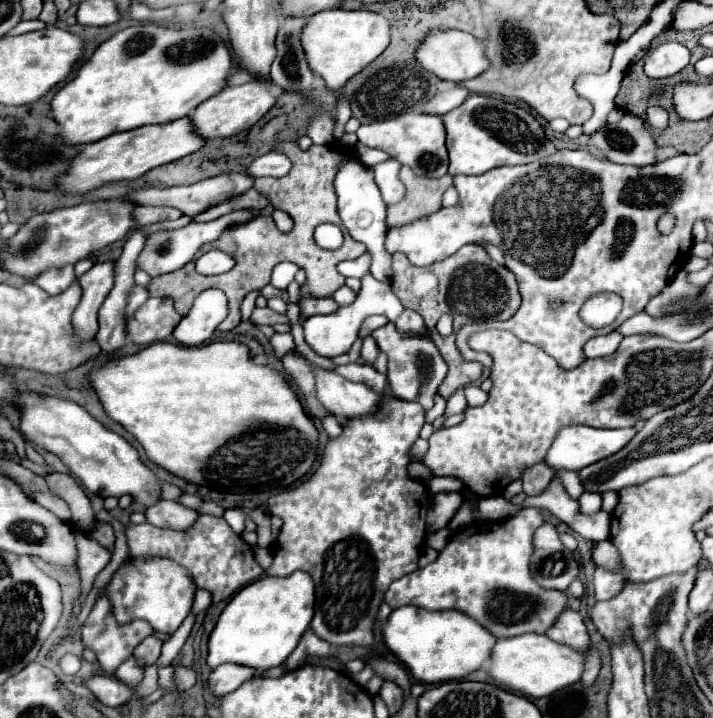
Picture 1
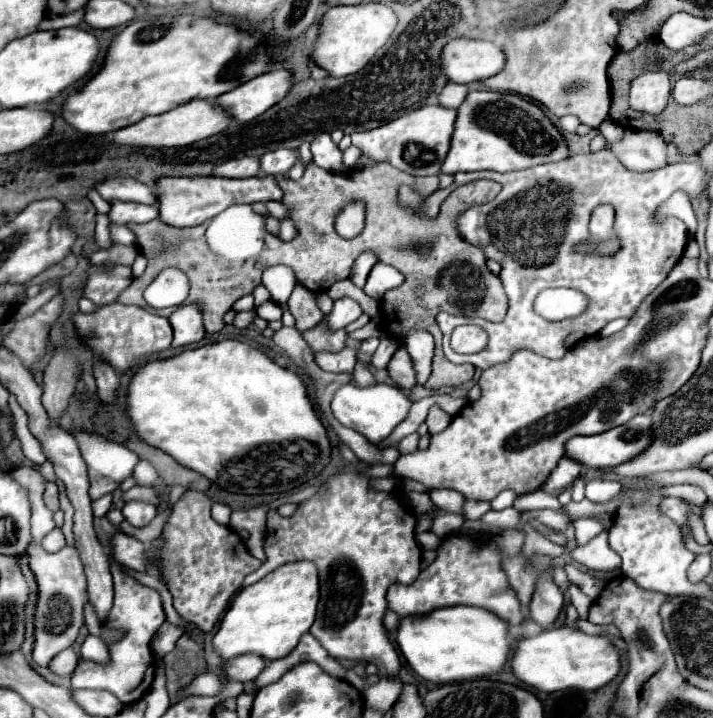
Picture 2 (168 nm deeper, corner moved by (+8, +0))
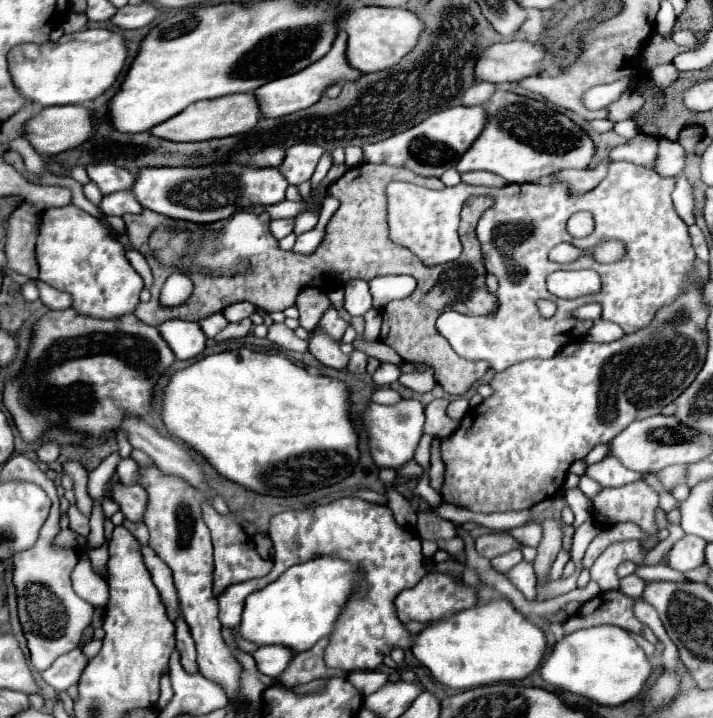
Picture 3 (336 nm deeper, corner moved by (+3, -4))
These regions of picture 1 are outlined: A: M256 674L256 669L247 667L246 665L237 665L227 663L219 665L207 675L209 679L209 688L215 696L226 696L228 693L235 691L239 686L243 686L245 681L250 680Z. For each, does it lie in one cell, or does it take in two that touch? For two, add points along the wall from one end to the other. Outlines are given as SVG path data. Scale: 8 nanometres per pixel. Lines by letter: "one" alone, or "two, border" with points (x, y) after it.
A: one

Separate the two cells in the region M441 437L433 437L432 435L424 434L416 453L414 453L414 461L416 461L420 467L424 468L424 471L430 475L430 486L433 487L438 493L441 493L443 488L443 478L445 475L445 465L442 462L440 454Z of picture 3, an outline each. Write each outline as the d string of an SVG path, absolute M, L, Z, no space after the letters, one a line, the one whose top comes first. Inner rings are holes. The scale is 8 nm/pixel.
M424 434L422 435L422 439L420 439L420 443L418 443L418 447L416 448L416 453L414 453L414 461L416 461L420 467L424 468L424 471L428 471L431 463L430 463L430 443L432 442L434 437L432 435Z
M434 437L430 443L430 463L428 475L430 475L430 486L433 487L438 493L441 493L443 488L443 478L445 475L445 465L442 462L440 454L441 437Z

